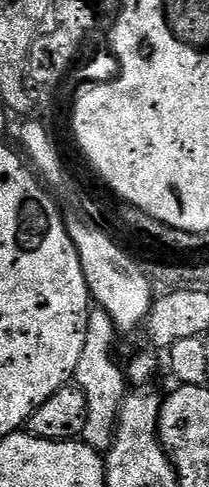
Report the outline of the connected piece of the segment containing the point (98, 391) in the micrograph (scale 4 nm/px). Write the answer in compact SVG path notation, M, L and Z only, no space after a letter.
M102 308L89 311L87 320L87 340L83 340L83 356L79 356L79 364L75 368L72 381L87 396L87 428L83 441L98 452L110 445L113 432L117 429L117 417L121 415L121 405L127 397L127 374L117 367L117 358L113 355L113 345L117 342L119 331L112 316Z

